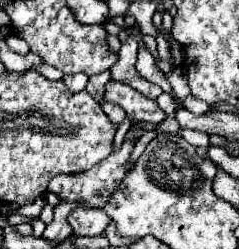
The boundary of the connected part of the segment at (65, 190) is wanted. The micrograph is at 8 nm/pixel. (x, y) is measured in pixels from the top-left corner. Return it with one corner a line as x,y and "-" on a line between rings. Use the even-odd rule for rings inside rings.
138,122
138,126
142,130
138,130
138,132
136,130
130,130
126,134
126,138
124,138
124,144
122,144
120,152
110,154
108,158
104,158
104,162
98,162
88,172
80,172
80,174
74,174
74,176
56,176
56,178
52,178
52,182
48,184
48,190
50,192
56,192
64,200
84,200
88,204
88,208
102,208
106,204
108,196
120,186
124,174
130,170
130,166
126,166
126,162
130,158
130,152
134,148
134,142
144,134
144,130
154,130
154,124
148,124
148,122

